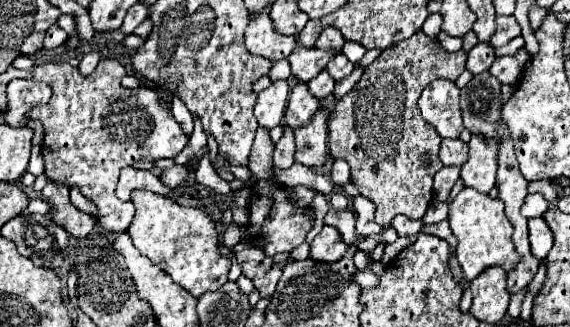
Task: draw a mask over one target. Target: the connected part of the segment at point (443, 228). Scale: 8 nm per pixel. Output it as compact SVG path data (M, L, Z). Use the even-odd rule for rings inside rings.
M448 219L438 224L423 225L420 233L422 232L446 240L449 243L450 251L456 251L457 239L450 230Z

